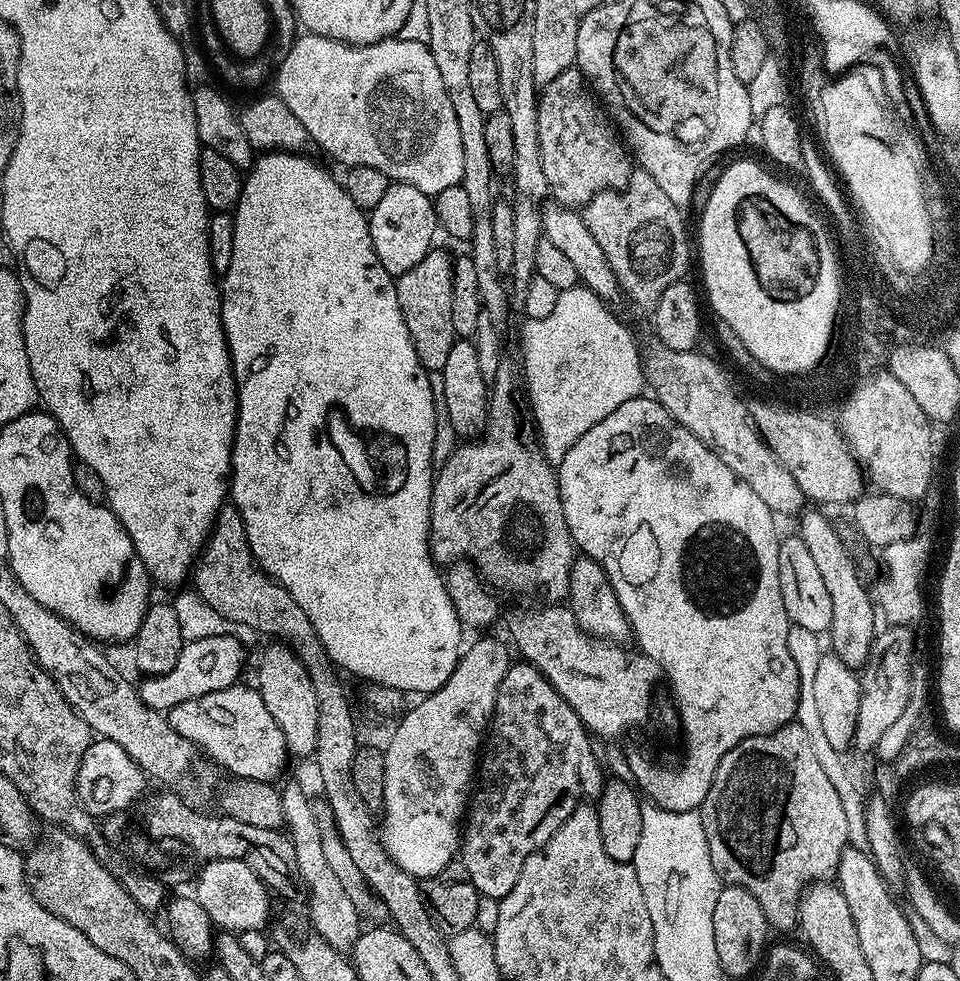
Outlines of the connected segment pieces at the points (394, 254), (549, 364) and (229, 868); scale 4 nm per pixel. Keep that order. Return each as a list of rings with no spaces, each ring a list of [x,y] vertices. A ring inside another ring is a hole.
[[[389,183],[385,196],[378,201],[378,206],[370,210],[368,216],[368,233],[374,242],[374,254],[378,254],[378,262],[386,266],[393,278],[406,274],[406,270],[414,270],[414,266],[418,266],[418,262],[422,262],[422,258],[426,258],[426,254],[433,251],[432,239],[436,232],[438,233],[438,221],[433,197],[422,194],[422,190],[409,184]]]
[[[577,286],[558,294],[554,311],[547,318],[525,323],[524,372],[532,395],[532,416],[540,431],[538,446],[553,466],[560,465],[570,446],[590,426],[645,391],[638,343],[607,306],[591,289]]]
[[[226,858],[204,865],[195,877],[195,884],[196,901],[200,903],[202,910],[206,910],[206,914],[210,914],[217,929],[237,934],[246,930],[260,930],[269,923],[273,915],[270,889],[261,882],[258,874],[241,860]]]

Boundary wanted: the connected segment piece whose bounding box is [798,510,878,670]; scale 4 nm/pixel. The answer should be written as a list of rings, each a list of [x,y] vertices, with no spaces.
[[[820,512],[799,513],[800,529],[798,535],[806,548],[810,550],[815,565],[818,566],[819,575],[826,582],[827,593],[831,599],[831,613],[833,620],[830,629],[832,636],[831,651],[846,665],[853,670],[863,669],[872,654],[872,646],[878,636],[878,612],[874,607],[873,597],[864,590],[860,582],[860,574],[852,562],[852,556],[844,546],[843,540],[834,532],[827,518]]]

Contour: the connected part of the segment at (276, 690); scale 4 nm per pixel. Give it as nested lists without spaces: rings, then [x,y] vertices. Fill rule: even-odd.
[[[272,642],[265,650],[264,657],[260,660],[258,690],[262,694],[262,702],[266,702],[266,708],[286,738],[289,753],[293,757],[311,757],[318,742],[318,698],[314,694],[314,682],[310,682],[310,674],[304,669],[304,663],[287,644]]]

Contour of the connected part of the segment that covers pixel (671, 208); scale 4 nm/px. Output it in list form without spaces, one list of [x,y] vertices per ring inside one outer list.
[[[643,170],[633,171],[628,185],[619,190],[611,192],[600,192],[584,205],[582,215],[590,233],[593,234],[595,241],[602,246],[602,251],[606,254],[606,259],[610,264],[610,269],[614,270],[617,276],[619,289],[625,292],[636,304],[655,305],[658,298],[662,298],[662,290],[674,282],[685,279],[684,271],[688,268],[688,232],[684,229],[685,213],[661,188],[650,174]]]

